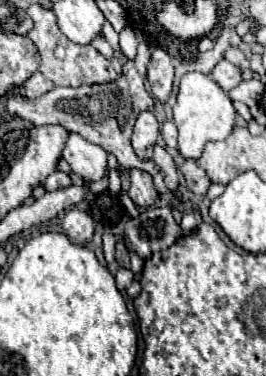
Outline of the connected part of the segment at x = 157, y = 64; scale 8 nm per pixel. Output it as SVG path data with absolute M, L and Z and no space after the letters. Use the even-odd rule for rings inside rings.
M154 47L152 59L148 63L148 83L152 95L160 103L168 101L172 93L172 79L174 79L174 67L170 65L170 55L164 49Z

